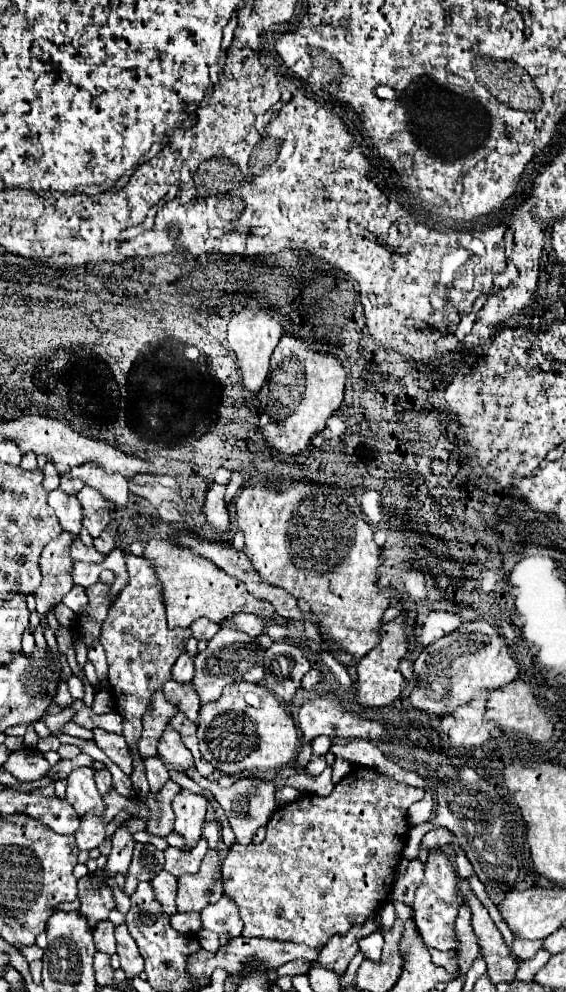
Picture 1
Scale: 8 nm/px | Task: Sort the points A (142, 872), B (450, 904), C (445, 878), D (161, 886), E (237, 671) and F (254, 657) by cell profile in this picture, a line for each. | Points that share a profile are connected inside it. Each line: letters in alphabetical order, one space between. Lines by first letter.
A
B C
D
E F

